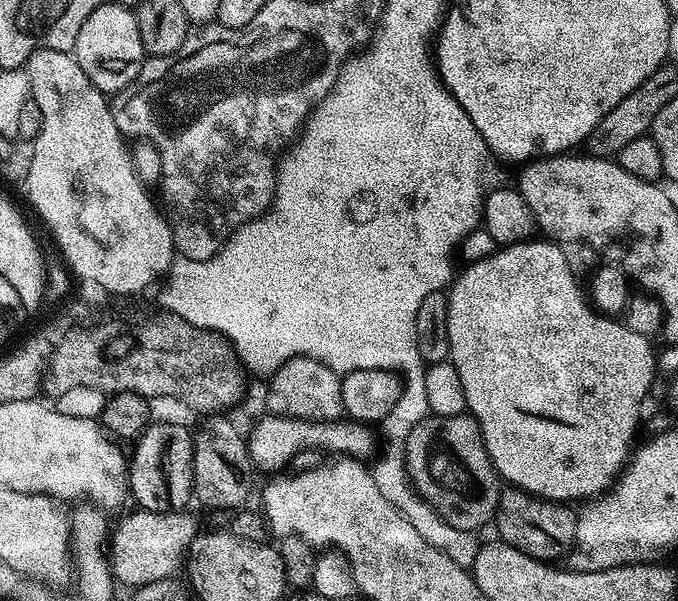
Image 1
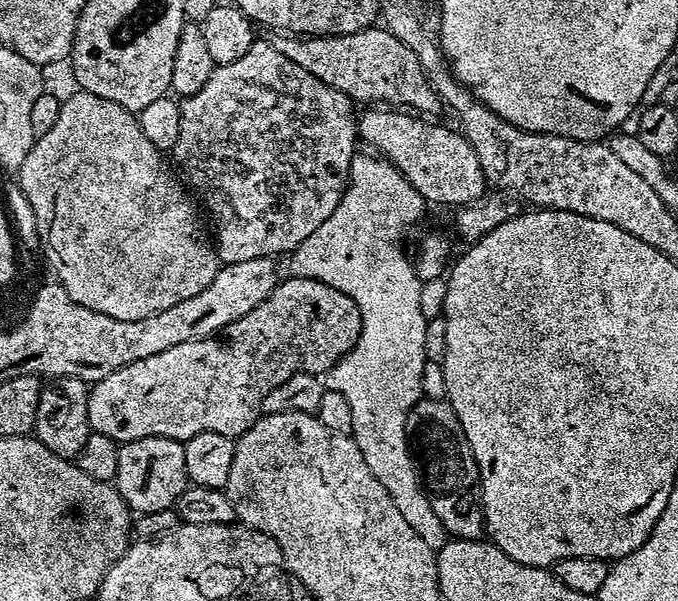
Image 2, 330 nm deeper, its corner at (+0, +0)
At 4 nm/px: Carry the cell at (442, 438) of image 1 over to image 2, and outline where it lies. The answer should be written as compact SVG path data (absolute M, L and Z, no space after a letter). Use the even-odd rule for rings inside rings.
M422 398L413 406L406 422L408 431L408 447L416 459L416 469L420 472L420 481L424 487L426 498L430 498L430 506L434 514L442 521L449 537L457 540L478 540L485 535L484 510L478 499L480 471L474 462L474 454L470 450L470 442L466 442L466 433L462 431L462 422L458 422L458 414L454 414L454 406L445 400L428 400Z

